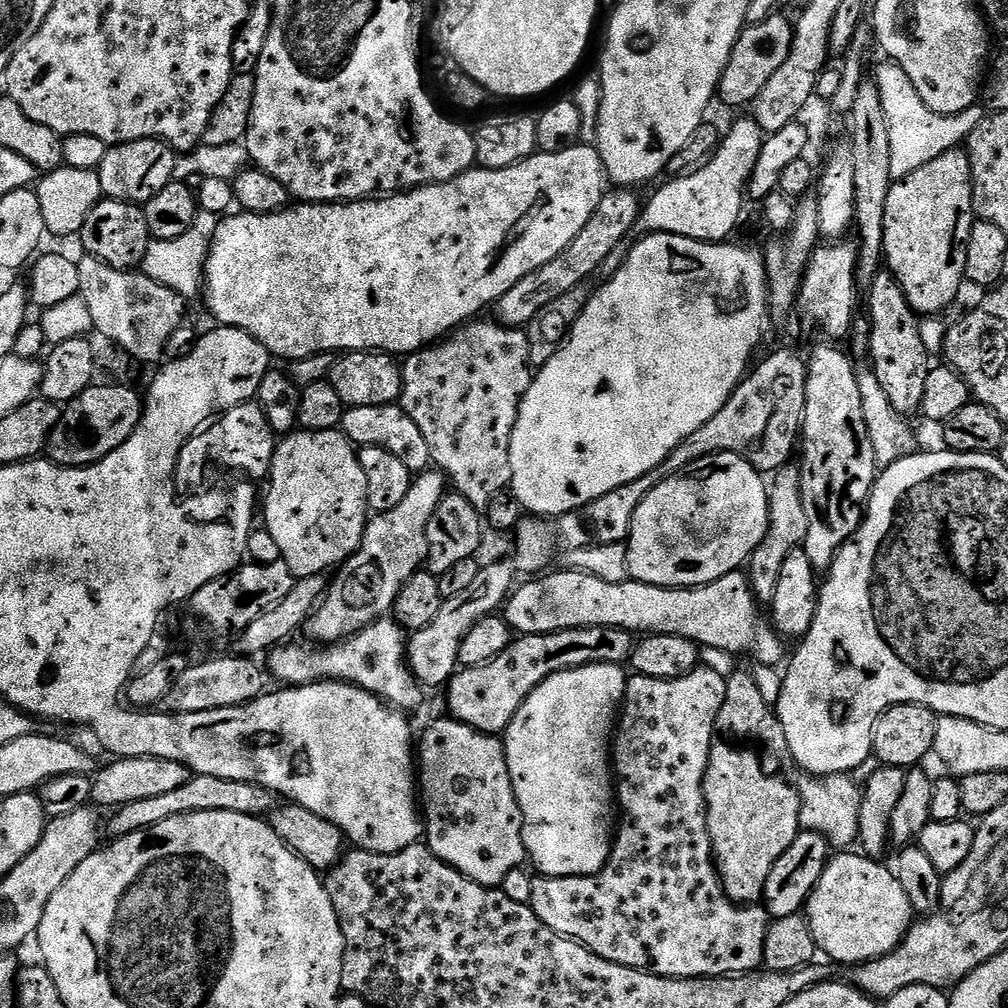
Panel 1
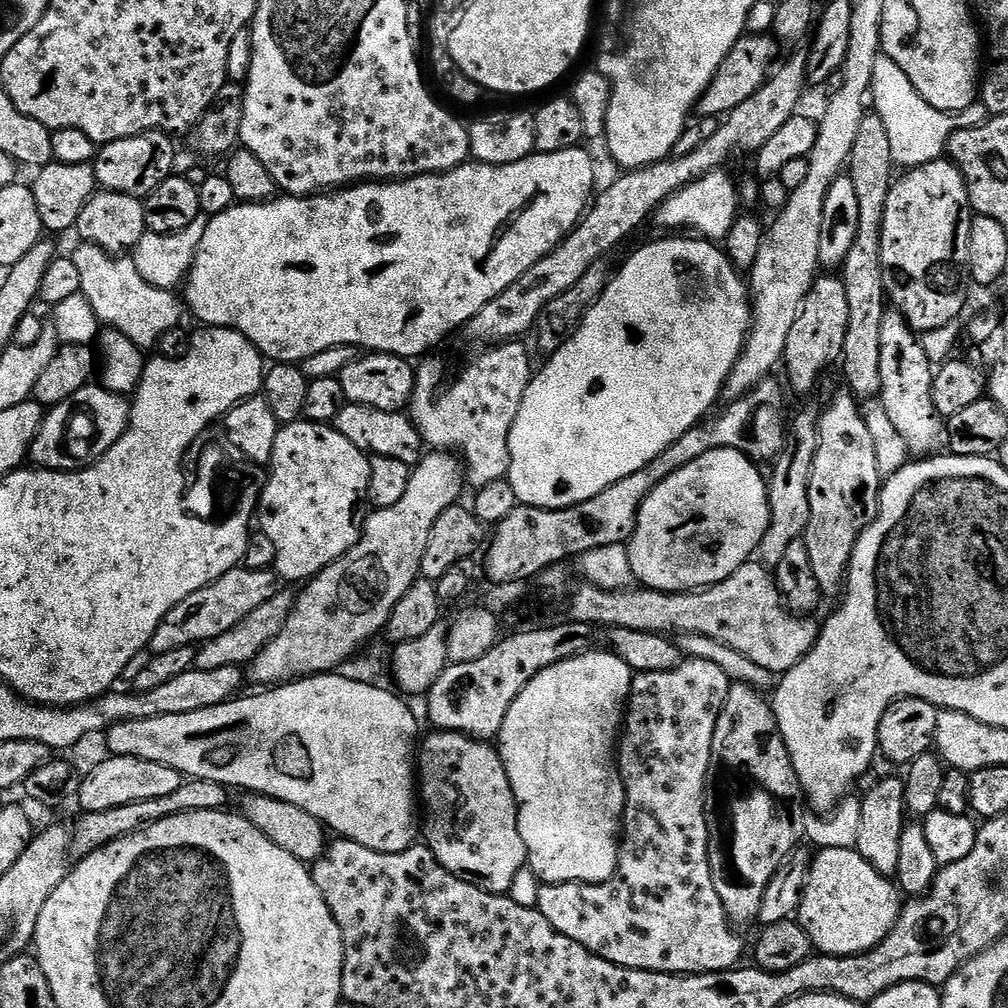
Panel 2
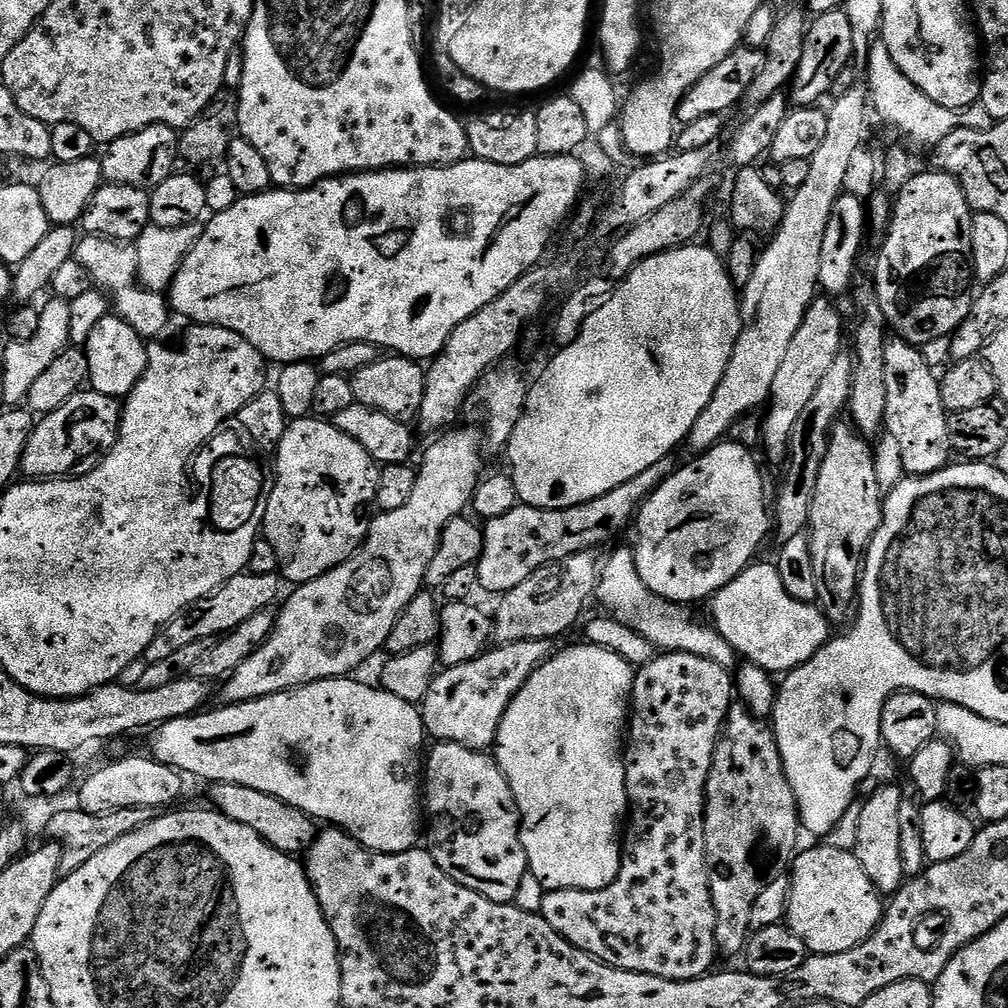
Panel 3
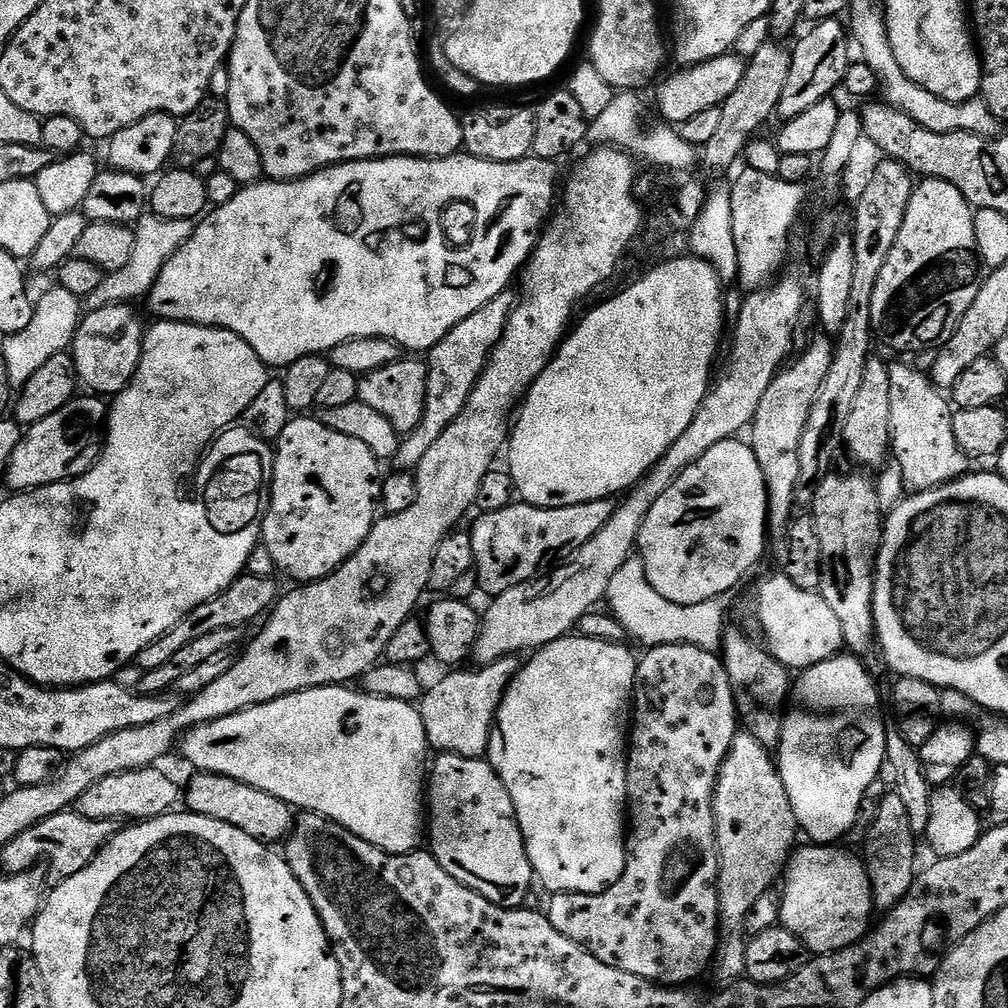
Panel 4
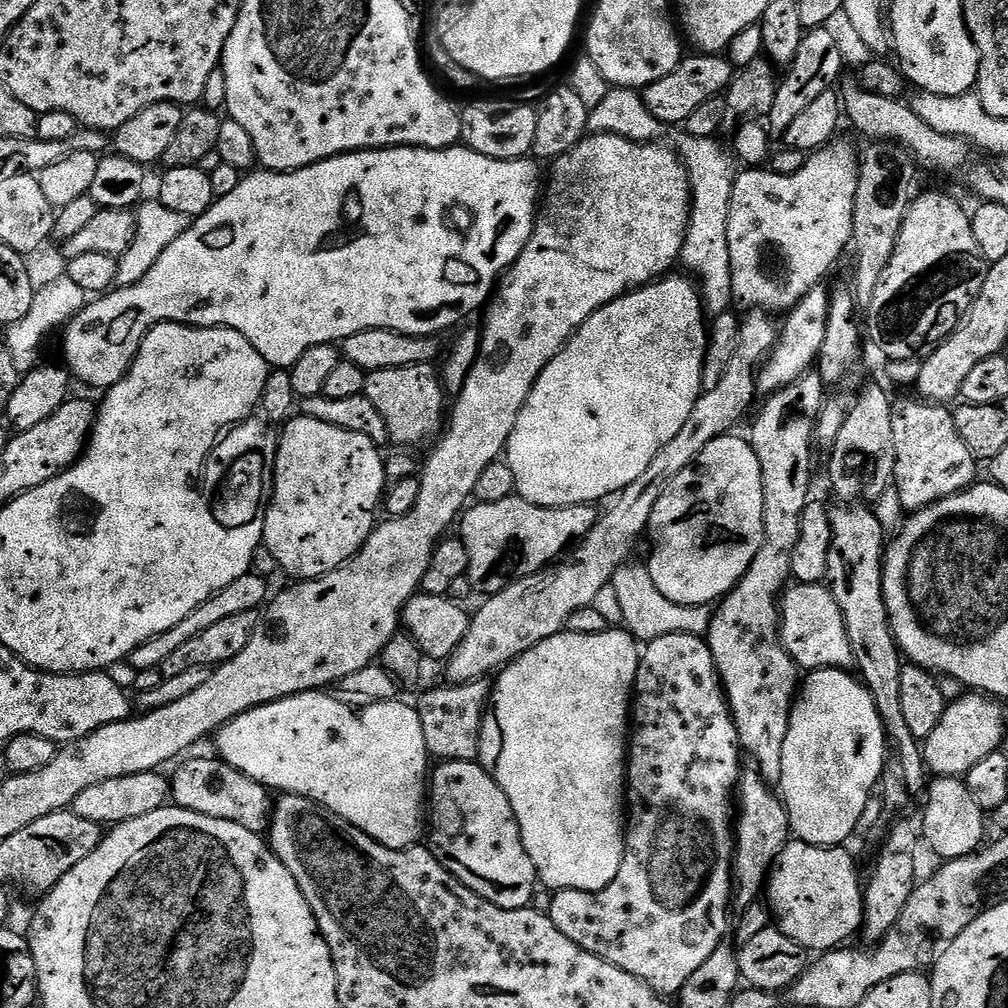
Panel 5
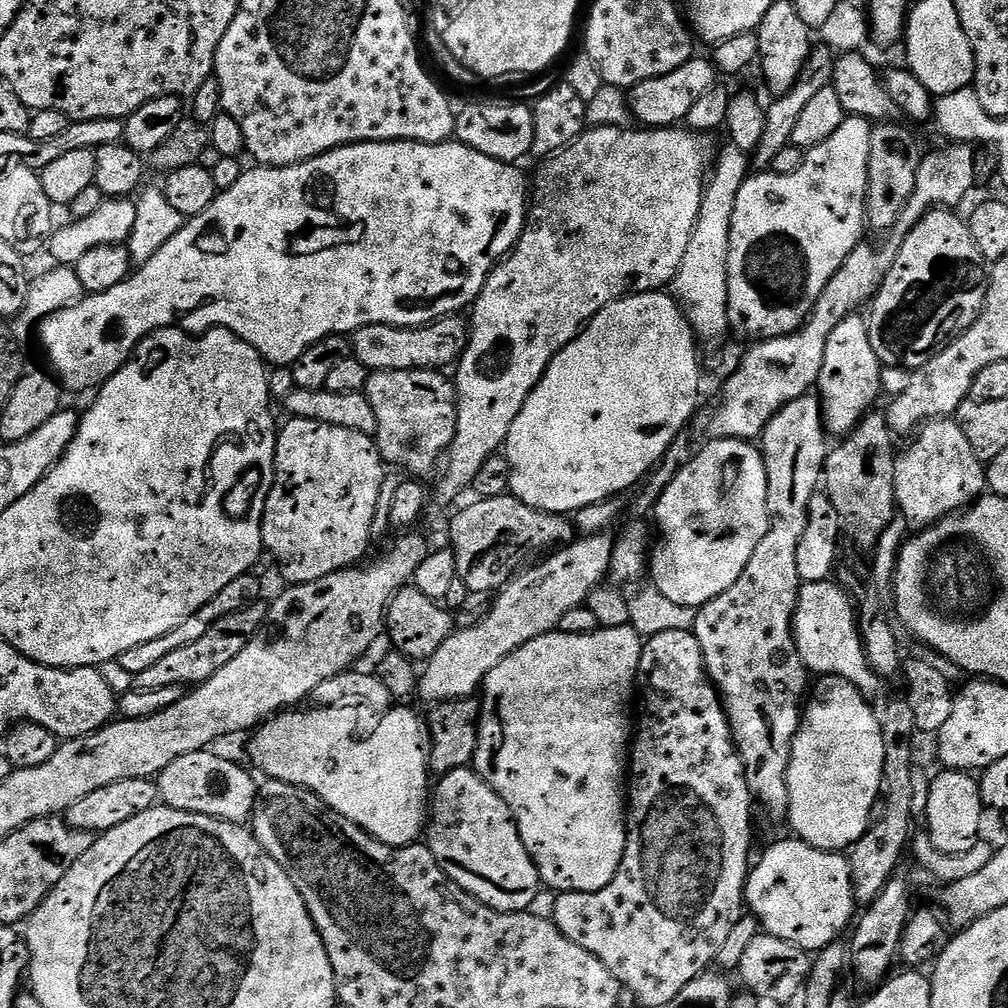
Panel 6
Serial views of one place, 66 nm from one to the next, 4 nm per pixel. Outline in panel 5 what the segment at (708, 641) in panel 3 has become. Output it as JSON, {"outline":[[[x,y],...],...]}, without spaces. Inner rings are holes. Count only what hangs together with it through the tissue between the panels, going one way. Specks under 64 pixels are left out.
{"outline":[[[625,562],[612,576],[610,592],[616,595],[616,604],[620,607],[620,616],[624,619],[623,627],[636,637],[637,641],[647,642],[654,638],[662,638],[666,634],[690,634],[704,636],[712,621],[713,609],[707,604],[679,604],[670,602],[658,586],[654,586],[654,578],[650,578],[647,563],[632,564]]]}

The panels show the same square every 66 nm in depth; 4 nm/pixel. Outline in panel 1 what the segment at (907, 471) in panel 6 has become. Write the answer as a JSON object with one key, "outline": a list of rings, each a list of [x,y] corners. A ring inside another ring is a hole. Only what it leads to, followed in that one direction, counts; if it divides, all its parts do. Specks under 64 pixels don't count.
{"outline":[[[880,271],[874,282],[867,285],[866,292],[866,319],[872,327],[868,335],[868,356],[872,360],[870,368],[875,372],[894,410],[902,417],[911,417],[911,412],[915,413],[922,406],[922,393],[926,390],[926,374],[930,367],[930,353],[920,333],[921,321],[918,313],[906,302],[891,272]]]}

